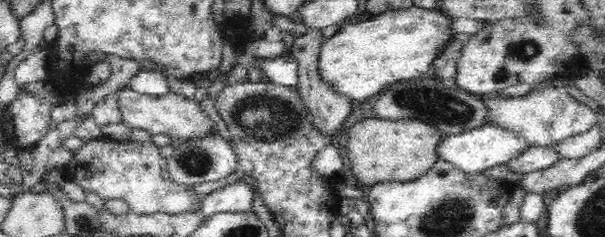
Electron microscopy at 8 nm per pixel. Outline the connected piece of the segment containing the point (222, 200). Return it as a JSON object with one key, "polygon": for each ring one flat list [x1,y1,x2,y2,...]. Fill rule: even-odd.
{"polygon":[[240,180,210,192,201,200,202,206,199,211,202,212,204,218,211,217,215,213,233,210,253,212,253,190]]}

